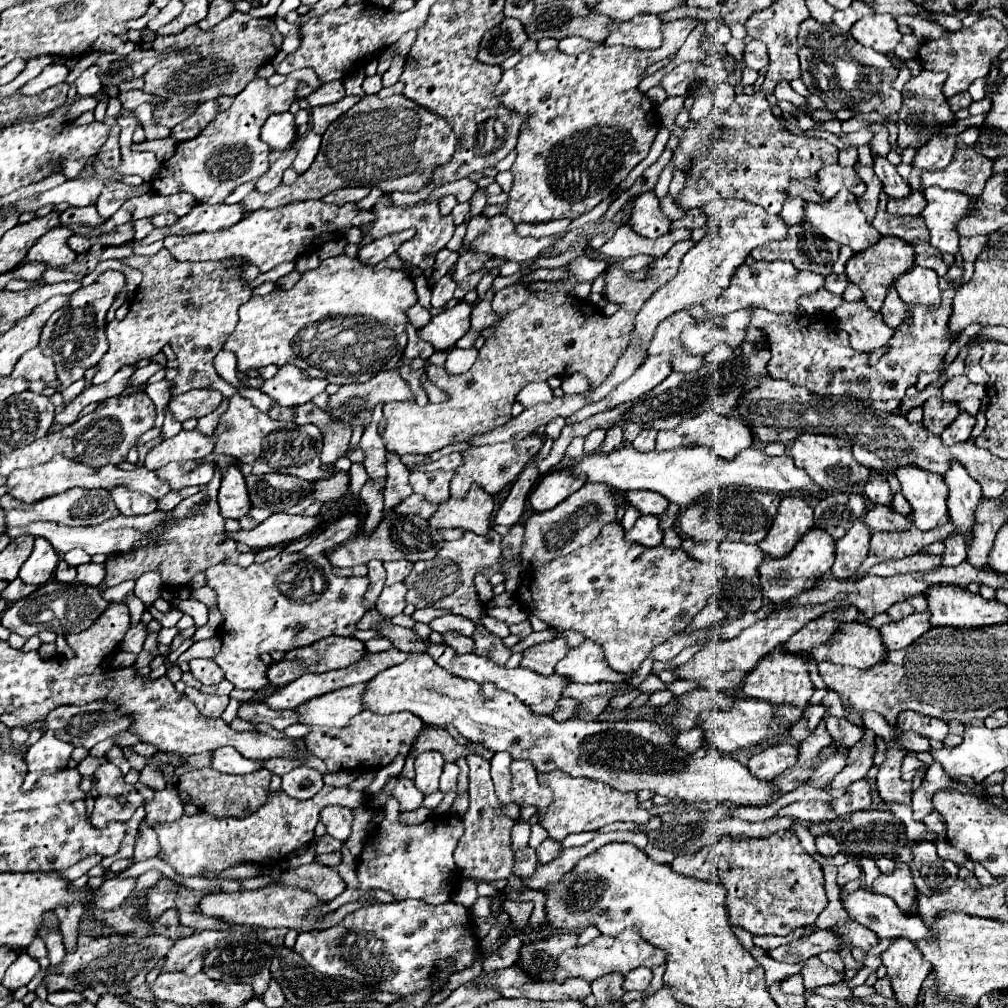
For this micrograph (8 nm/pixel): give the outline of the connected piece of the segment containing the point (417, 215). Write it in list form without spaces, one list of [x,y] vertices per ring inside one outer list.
[[[384,193],[370,211],[374,213],[374,221],[362,229],[364,237],[368,235],[370,239],[380,239],[384,235],[404,231],[408,227],[416,229],[416,235],[410,241],[400,245],[398,255],[400,255],[400,259],[404,259],[404,263],[420,267],[420,269],[432,269],[434,255],[452,239],[452,233],[454,233],[454,227],[456,227],[454,221],[452,221],[452,215],[440,215],[438,213],[438,201],[424,201],[424,203],[418,203],[418,205],[412,205],[412,207],[394,205],[390,195]]]

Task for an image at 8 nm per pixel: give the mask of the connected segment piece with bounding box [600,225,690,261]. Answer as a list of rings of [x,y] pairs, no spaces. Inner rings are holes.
[[[622,225],[618,227],[618,231],[614,233],[612,239],[606,241],[606,245],[600,247],[600,253],[608,259],[628,259],[632,255],[650,255],[650,257],[662,257],[668,253],[668,249],[678,243],[678,241],[684,241],[690,237],[690,231],[688,229],[676,229],[676,231],[668,231],[666,235],[658,237],[658,239],[646,239],[642,235],[636,235],[632,231],[632,227],[628,225]]]

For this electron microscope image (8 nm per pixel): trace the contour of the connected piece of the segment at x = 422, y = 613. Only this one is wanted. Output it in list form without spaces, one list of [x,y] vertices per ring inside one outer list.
[[[426,607],[426,609],[416,609],[414,613],[412,613],[412,619],[414,621],[420,621],[420,623],[430,623],[430,621],[434,621],[436,617],[442,617],[442,615],[446,615],[446,613],[452,613],[452,611],[446,611],[446,609],[434,609],[434,607]]]

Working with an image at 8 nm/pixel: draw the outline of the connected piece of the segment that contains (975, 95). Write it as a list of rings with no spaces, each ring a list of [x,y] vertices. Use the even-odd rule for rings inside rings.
[[[986,78],[976,79],[969,87],[968,92],[970,93],[973,101],[979,101],[984,98],[986,92]]]

